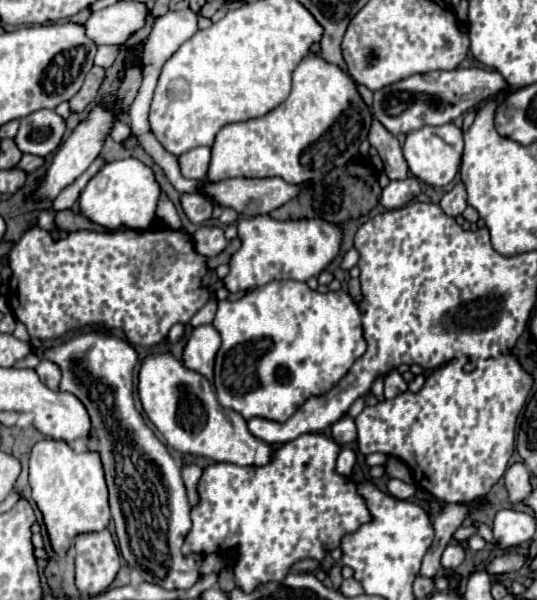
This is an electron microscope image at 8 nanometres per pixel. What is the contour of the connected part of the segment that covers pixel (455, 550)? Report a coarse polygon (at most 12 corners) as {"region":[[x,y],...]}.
{"region":[[450,543],[442,553],[442,567],[456,569],[464,549]]}

